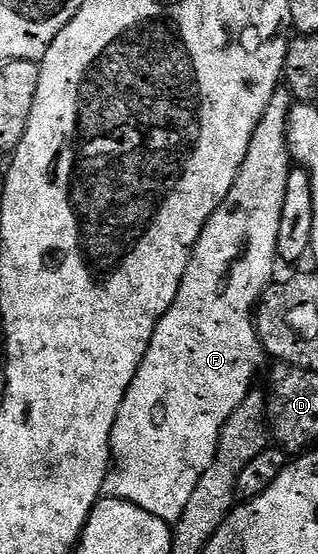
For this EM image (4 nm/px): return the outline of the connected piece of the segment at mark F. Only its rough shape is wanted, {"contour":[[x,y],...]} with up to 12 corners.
{"contour":[[288,88],[192,247],[104,492],[170,523],[261,365]]}

